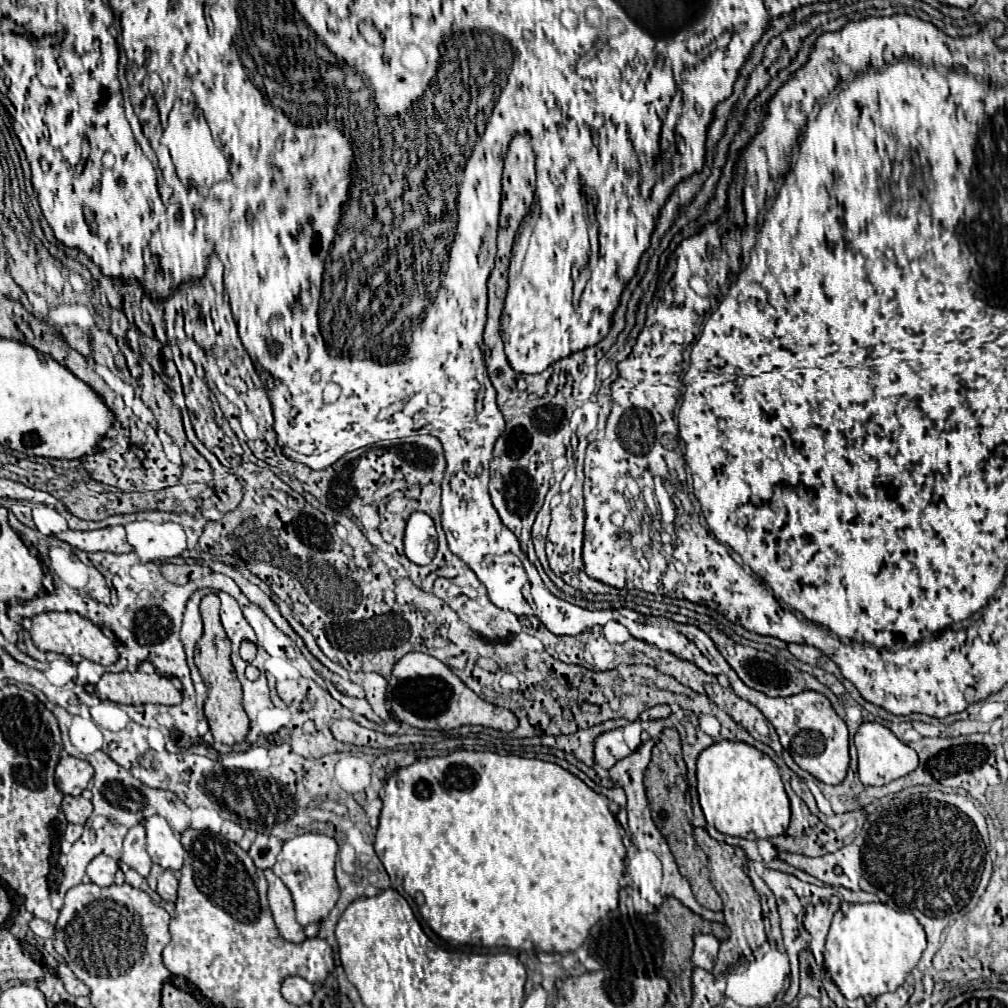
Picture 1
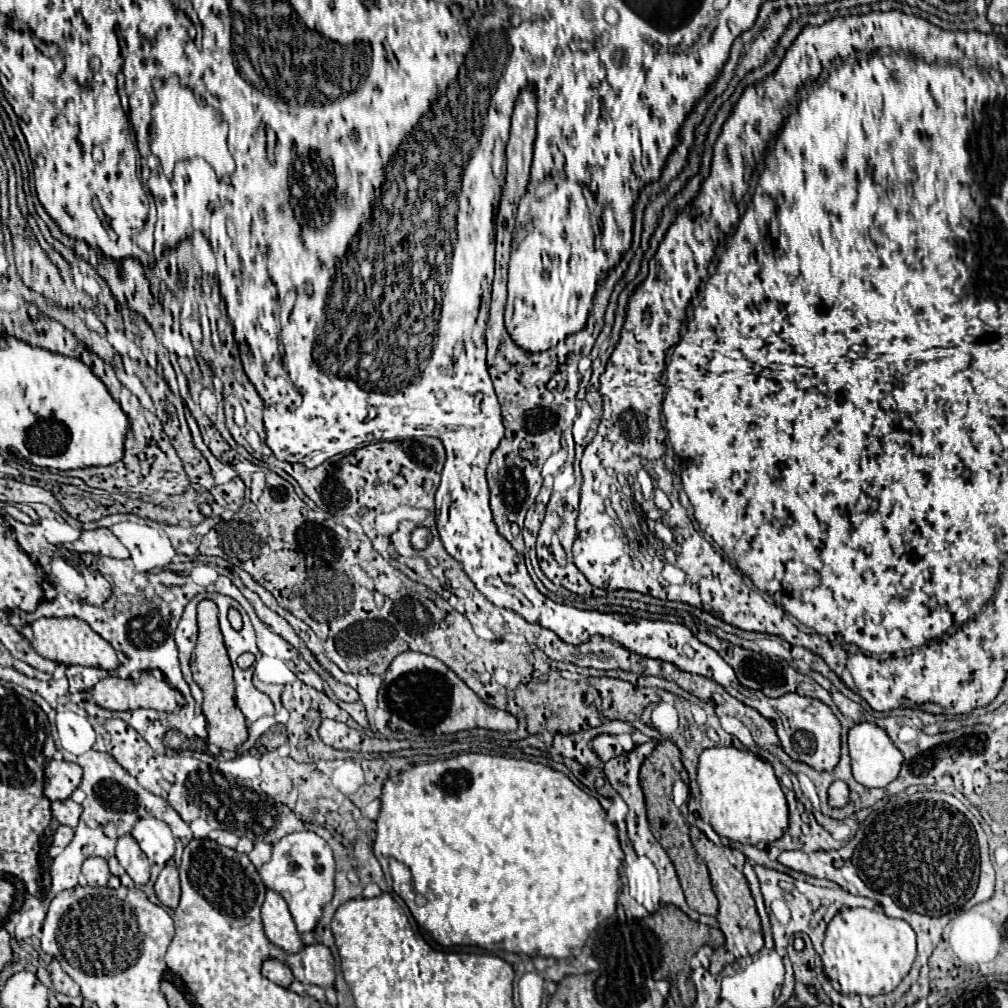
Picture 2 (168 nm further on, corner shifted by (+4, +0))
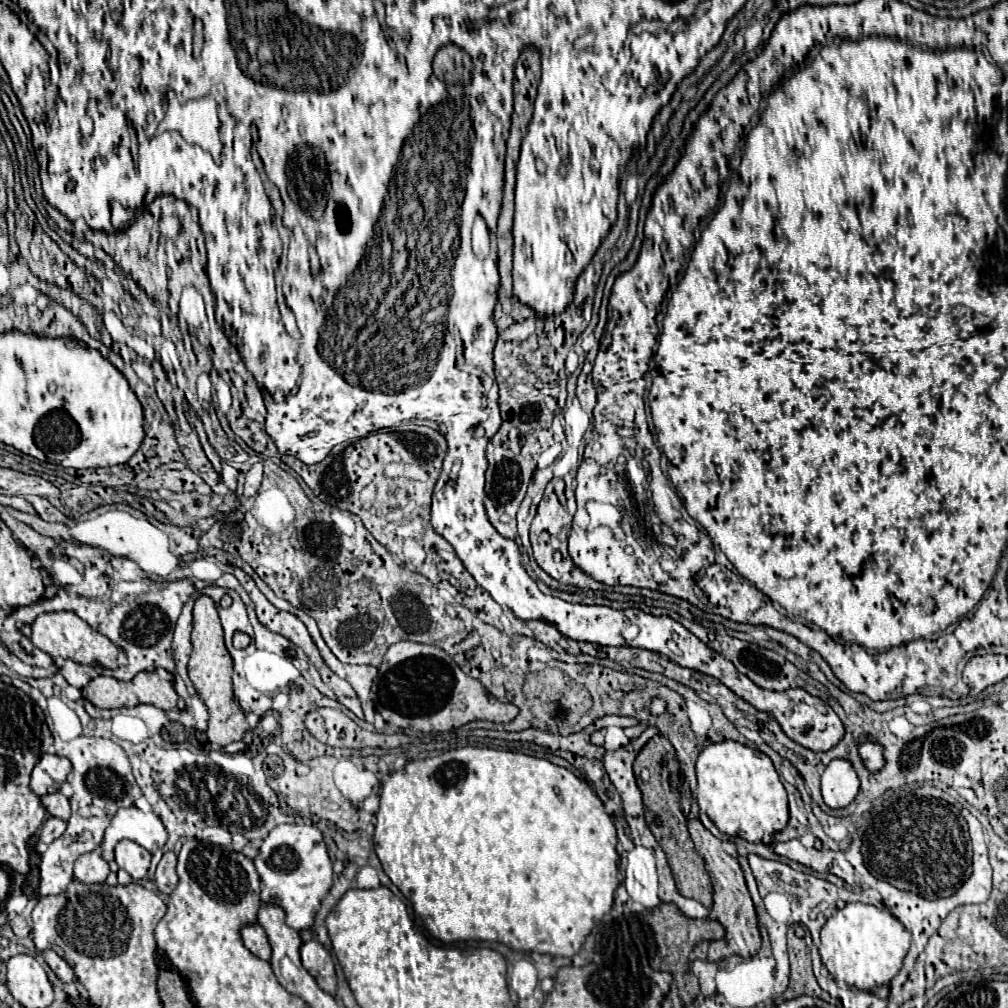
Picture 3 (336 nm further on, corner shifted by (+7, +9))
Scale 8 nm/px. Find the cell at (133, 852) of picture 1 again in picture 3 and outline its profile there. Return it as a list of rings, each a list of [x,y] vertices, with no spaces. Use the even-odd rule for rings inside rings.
[[[120,841],[116,845],[116,863],[120,869],[128,871],[134,881],[140,881],[148,875],[150,853],[132,841]]]

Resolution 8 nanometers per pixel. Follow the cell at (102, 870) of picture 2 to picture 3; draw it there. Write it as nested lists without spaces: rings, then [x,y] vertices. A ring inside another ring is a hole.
[[[96,851],[80,855],[74,863],[74,879],[82,881],[86,885],[104,883],[108,873],[110,873],[108,863],[104,863],[104,859],[100,859],[100,855]]]

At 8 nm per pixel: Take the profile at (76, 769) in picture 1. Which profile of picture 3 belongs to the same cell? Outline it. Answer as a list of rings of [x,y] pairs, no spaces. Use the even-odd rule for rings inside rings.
[[[42,755],[42,759],[36,763],[32,777],[30,777],[30,789],[42,797],[48,793],[56,793],[60,785],[66,781],[66,775],[72,771],[72,763],[60,755]]]

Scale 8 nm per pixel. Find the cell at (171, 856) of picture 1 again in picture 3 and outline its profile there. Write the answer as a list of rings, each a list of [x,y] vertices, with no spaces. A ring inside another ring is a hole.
[[[128,807],[116,811],[112,823],[106,827],[102,839],[102,859],[108,863],[114,861],[114,848],[122,839],[130,839],[154,853],[156,849],[164,847],[168,833],[156,813],[144,813],[138,807]]]

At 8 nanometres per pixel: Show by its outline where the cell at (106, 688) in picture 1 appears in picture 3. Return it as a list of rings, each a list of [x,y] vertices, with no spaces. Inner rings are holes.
[[[158,668],[154,672],[139,672],[132,681],[118,681],[114,677],[96,677],[92,679],[92,683],[88,683],[88,687],[82,689],[82,697],[86,701],[90,701],[94,707],[100,709],[118,709],[118,707],[134,707],[138,703],[150,703],[158,709],[174,709],[178,703],[178,695],[174,691],[173,675],[163,668]]]

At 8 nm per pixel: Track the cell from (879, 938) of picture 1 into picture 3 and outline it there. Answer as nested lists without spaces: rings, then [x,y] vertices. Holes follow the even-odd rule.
[[[848,903],[832,915],[822,927],[820,957],[836,983],[870,991],[884,983],[902,969],[902,961],[910,947],[908,929],[888,911],[864,903]]]

